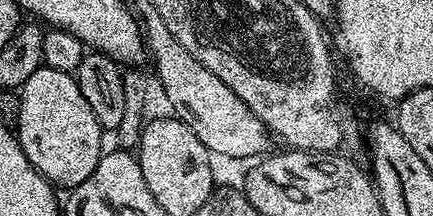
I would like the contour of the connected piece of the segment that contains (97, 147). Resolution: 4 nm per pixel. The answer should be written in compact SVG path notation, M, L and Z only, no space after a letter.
M40 66L36 72L29 74L18 93L17 135L27 161L60 189L70 190L85 182L85 178L93 174L104 151L105 132L93 110L89 110L89 102L85 102L85 94L81 94L78 79L72 73Z

